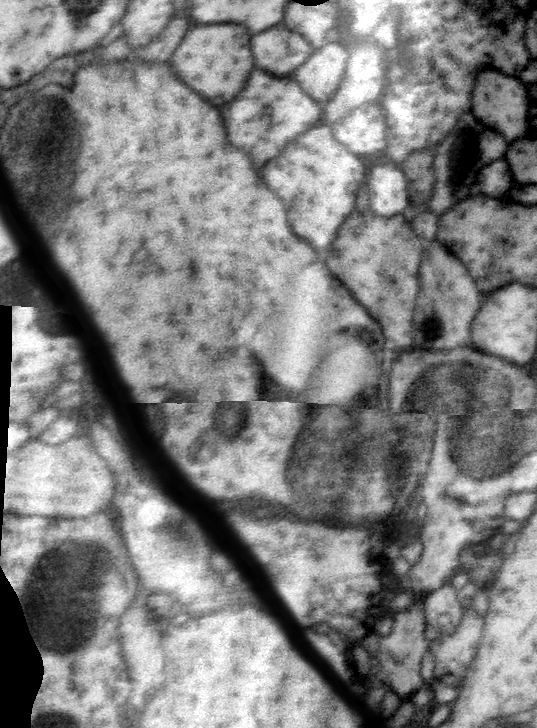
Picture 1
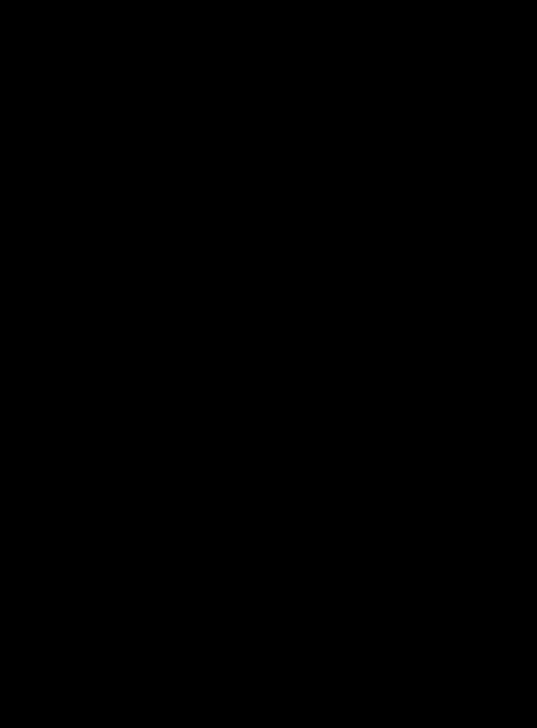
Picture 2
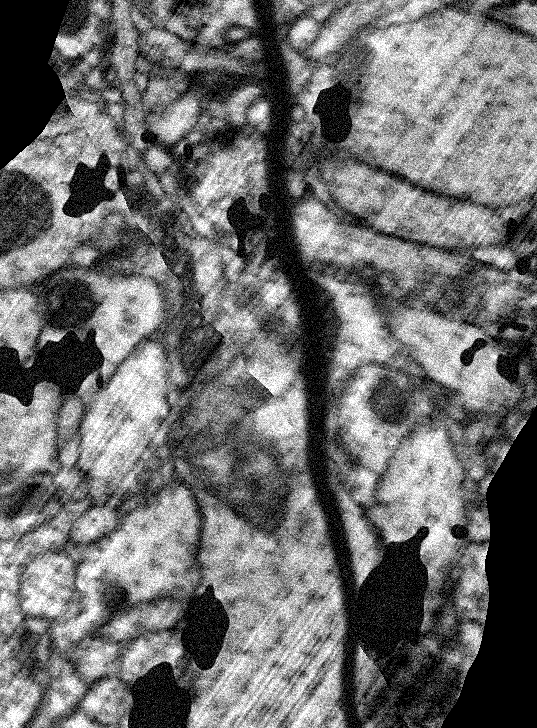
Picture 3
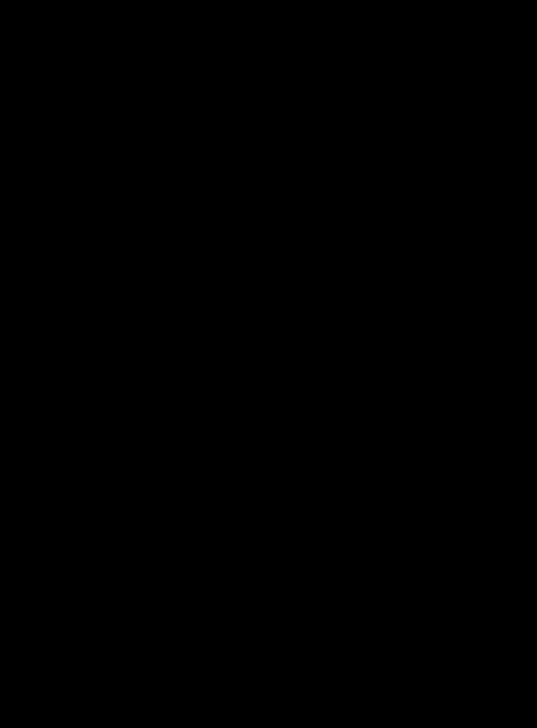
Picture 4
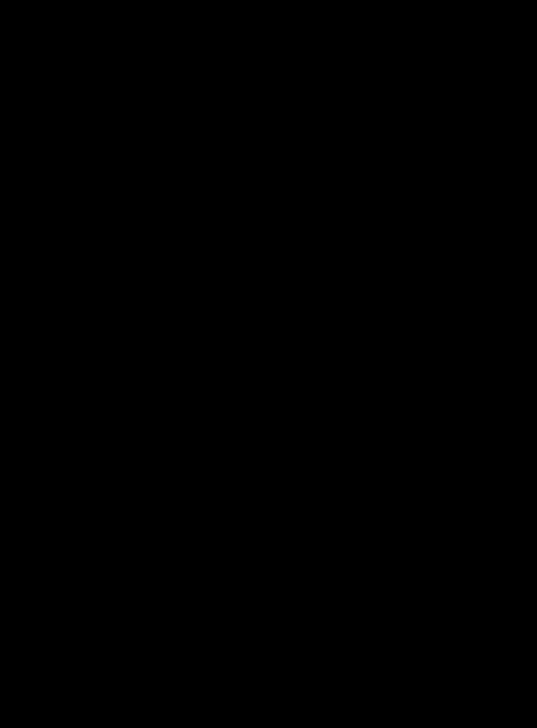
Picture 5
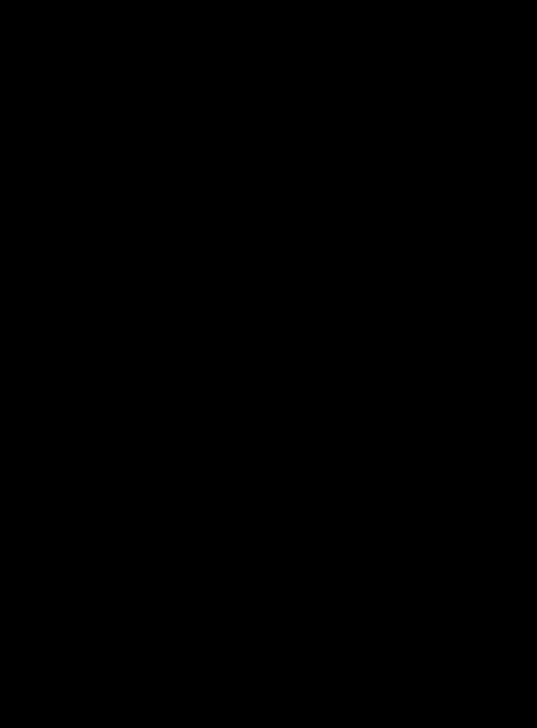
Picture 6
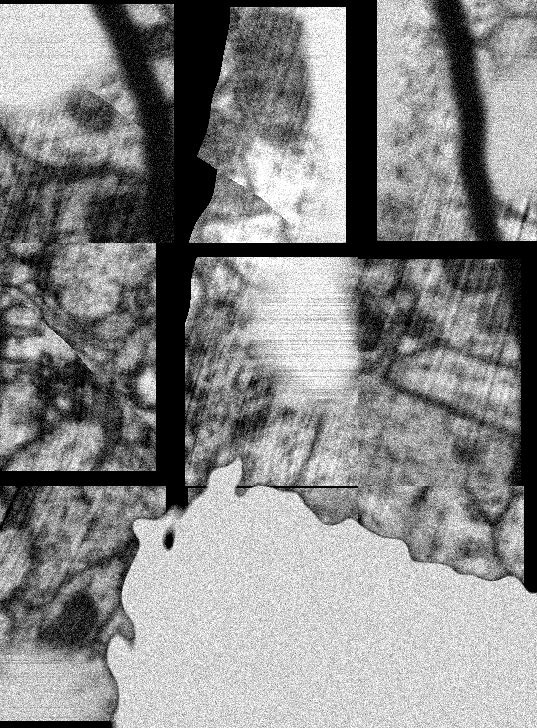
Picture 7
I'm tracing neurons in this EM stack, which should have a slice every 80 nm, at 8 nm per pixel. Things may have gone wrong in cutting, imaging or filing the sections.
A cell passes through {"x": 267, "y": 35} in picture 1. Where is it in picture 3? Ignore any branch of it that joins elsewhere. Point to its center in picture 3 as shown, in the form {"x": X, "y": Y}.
{"x": 105, "y": 700}

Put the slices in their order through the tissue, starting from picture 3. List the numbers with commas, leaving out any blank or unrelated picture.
3, 7, 1

